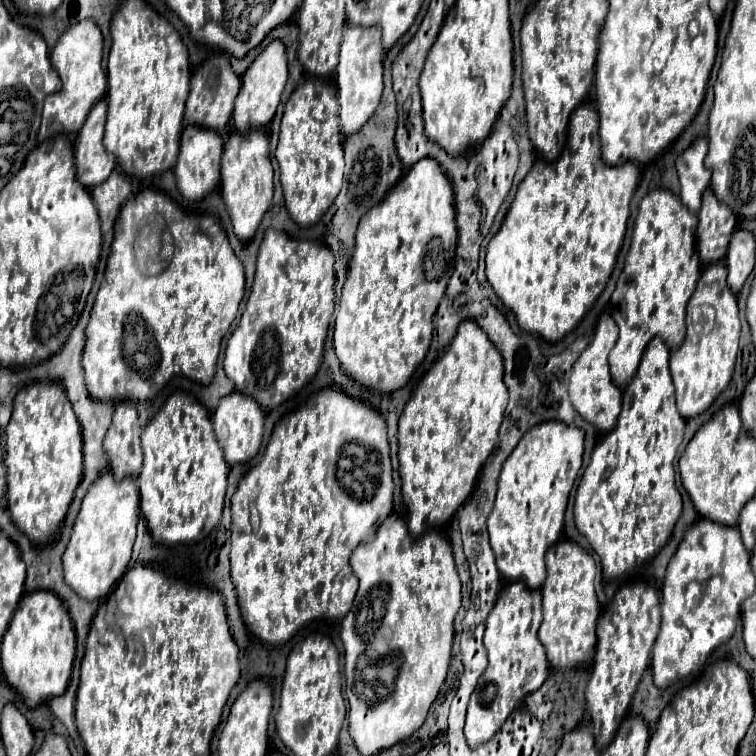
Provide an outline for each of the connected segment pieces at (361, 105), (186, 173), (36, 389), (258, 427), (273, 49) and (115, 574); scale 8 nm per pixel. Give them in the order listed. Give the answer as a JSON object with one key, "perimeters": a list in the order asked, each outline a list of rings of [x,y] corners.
{"perimeters":[[[[348,25],[340,49],[340,63],[336,67],[336,91],[340,103],[342,133],[356,133],[376,111],[382,95],[382,61],[384,47],[380,43],[380,27],[354,27]]],[[[186,127],[182,131],[180,153],[174,171],[176,171],[178,189],[186,201],[200,201],[218,185],[222,149],[224,149],[224,141],[216,131],[204,131],[204,127]]],[[[38,381],[14,397],[12,419],[6,427],[8,511],[16,527],[44,545],[64,521],[82,477],[82,429],[72,403],[56,381]]],[[[232,391],[230,395],[222,397],[218,409],[212,415],[212,423],[218,443],[224,449],[224,457],[230,465],[244,463],[258,453],[264,431],[264,409],[250,395],[244,395],[242,391]]],[[[274,39],[256,59],[254,63],[246,69],[246,73],[242,75],[242,87],[240,87],[240,95],[236,97],[236,105],[234,105],[234,129],[238,131],[246,131],[246,129],[260,129],[266,123],[272,121],[276,107],[280,103],[280,95],[284,91],[288,79],[288,65],[286,65],[286,47],[280,39]]],[[[104,469],[88,487],[72,525],[68,547],[62,555],[64,579],[82,599],[104,599],[124,575],[136,539],[138,503],[136,477],[116,481],[110,469]]]]}

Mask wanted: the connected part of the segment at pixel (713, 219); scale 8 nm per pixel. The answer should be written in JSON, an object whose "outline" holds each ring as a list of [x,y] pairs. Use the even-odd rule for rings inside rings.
{"outline":[[[708,187],[704,191],[704,203],[698,211],[698,253],[704,263],[722,261],[730,243],[730,235],[736,227],[736,215],[730,207],[724,207]]]}

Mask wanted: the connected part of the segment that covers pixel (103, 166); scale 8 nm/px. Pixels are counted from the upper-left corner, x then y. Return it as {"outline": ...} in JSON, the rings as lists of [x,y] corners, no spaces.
{"outline":[[[100,99],[82,129],[78,131],[78,139],[74,143],[74,159],[76,159],[76,177],[86,187],[94,187],[96,183],[104,183],[108,175],[116,169],[116,157],[104,147],[104,123],[106,123],[108,105]]]}

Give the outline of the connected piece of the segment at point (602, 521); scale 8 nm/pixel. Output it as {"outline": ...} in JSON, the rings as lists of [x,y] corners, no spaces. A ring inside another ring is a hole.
{"outline":[[[652,339],[648,343],[640,367],[632,377],[632,383],[622,395],[622,413],[616,427],[602,437],[596,445],[590,465],[586,467],[574,499],[574,521],[578,531],[590,541],[592,549],[600,555],[602,573],[606,579],[614,579],[626,573],[638,571],[646,561],[650,561],[672,535],[672,527],[680,517],[682,499],[674,483],[674,457],[684,437],[684,419],[676,409],[674,387],[668,369],[670,347]]]}

